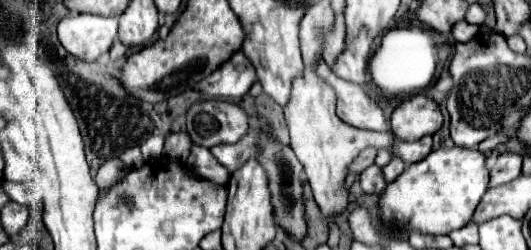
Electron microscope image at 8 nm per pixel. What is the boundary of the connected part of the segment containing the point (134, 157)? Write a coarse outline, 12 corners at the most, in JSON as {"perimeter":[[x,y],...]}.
{"perimeter":[[140,147],[126,149],[119,158],[129,168],[144,162]]}

